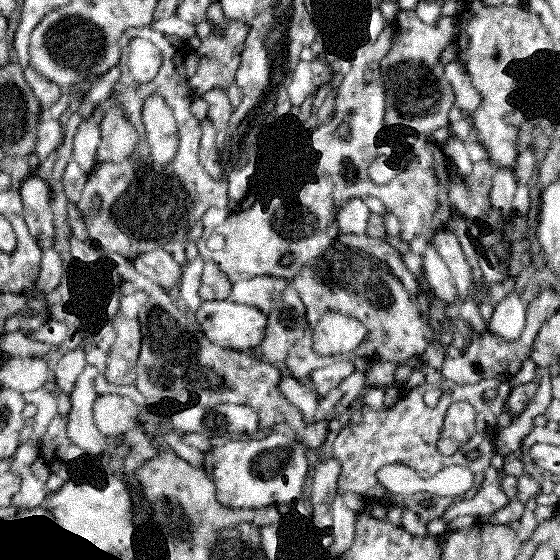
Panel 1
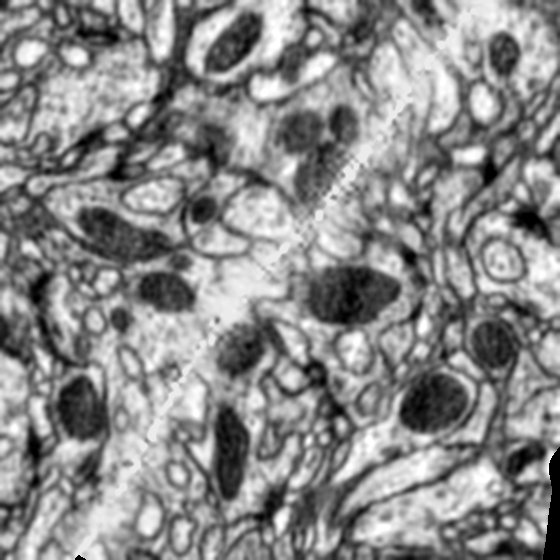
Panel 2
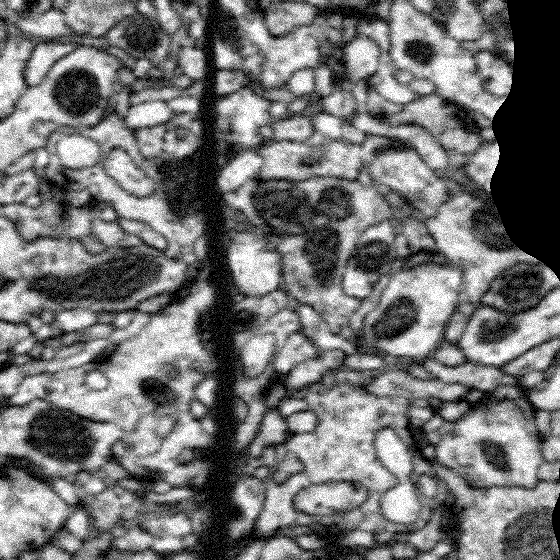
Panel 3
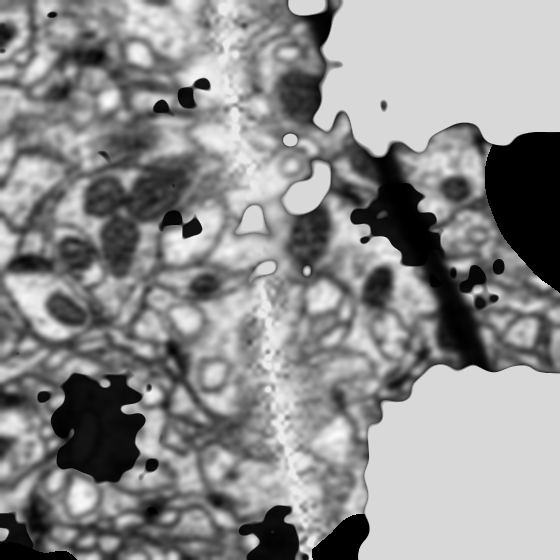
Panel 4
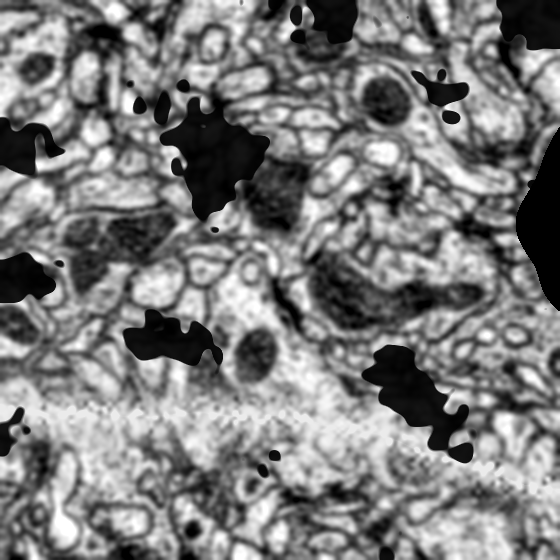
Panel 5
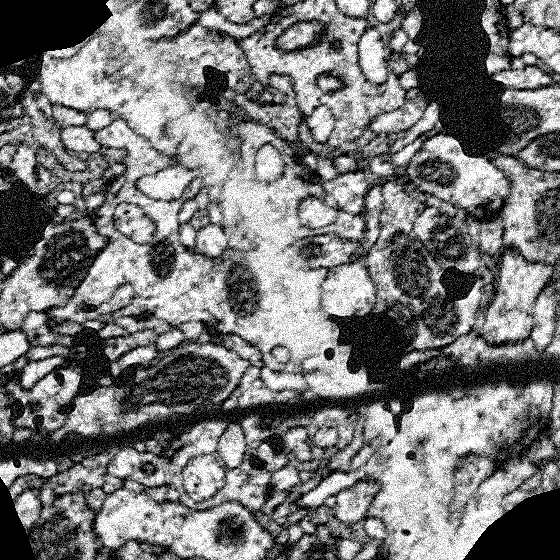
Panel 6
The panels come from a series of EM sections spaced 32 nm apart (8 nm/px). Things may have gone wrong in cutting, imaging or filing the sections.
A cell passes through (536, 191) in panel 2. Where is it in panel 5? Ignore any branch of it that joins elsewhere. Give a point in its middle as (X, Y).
(136, 0)

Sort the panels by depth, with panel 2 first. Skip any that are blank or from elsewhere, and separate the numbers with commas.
2, 1, 5, 3, 4, 6

